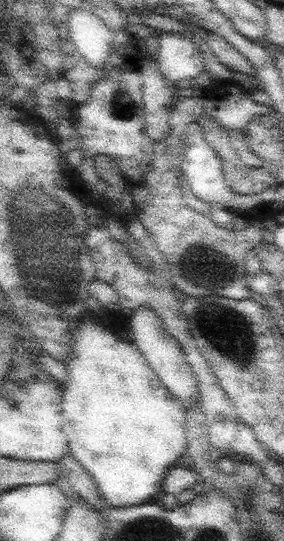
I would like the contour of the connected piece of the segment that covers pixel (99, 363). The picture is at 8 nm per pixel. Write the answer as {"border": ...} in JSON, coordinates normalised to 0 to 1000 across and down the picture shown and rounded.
{"border":[[[335,588],[278,593],[250,616],[257,662],[229,667],[236,702],[222,710],[222,780],[261,848],[275,850],[342,893],[380,933],[458,937],[500,933],[563,911],[585,876],[658,839],[658,771],[641,743],[563,704],[514,658],[475,632],[423,627],[394,608]]]}

